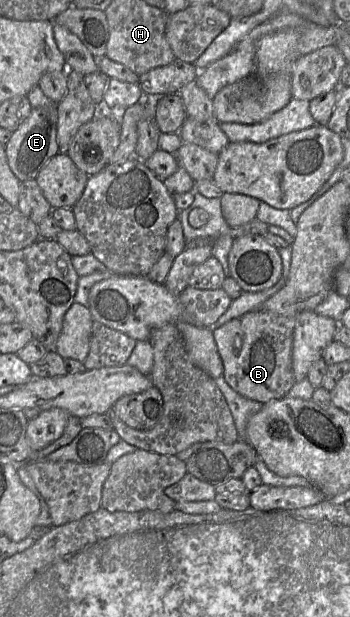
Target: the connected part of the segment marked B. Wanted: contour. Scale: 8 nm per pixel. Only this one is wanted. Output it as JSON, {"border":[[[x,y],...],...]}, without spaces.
{"border":[[[254,310],[234,318],[224,325],[213,329],[213,336],[223,364],[223,378],[241,396],[267,403],[287,396],[296,380],[292,369],[292,345],[295,317]]]}

